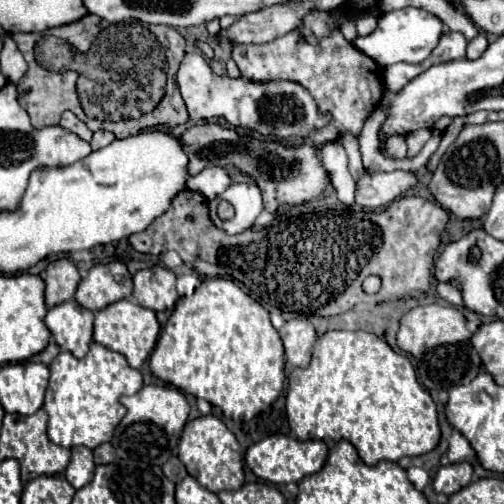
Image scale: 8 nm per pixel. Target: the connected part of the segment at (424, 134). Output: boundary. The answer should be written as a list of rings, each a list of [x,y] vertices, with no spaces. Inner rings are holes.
[[[419,130],[419,132],[407,134],[407,148],[409,148],[407,156],[415,156],[429,138],[431,138],[431,130]]]

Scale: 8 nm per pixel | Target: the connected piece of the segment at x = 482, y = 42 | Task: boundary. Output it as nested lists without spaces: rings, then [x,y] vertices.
[[[479,32],[479,36],[475,36],[475,40],[471,40],[469,46],[467,46],[467,58],[469,60],[475,60],[485,50],[487,50],[487,36],[485,36],[485,32]]]

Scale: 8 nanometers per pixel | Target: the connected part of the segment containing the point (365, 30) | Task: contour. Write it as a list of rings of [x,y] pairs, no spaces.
[[[373,16],[361,18],[361,20],[357,22],[357,34],[359,34],[359,36],[367,36],[367,34],[371,34],[375,28],[377,28],[377,20],[375,20]]]

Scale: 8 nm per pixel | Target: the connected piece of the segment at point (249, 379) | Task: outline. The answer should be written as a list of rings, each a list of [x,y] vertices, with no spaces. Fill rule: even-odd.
[[[209,278],[189,298],[179,298],[149,360],[151,372],[187,394],[207,400],[223,410],[223,416],[241,422],[267,410],[283,390],[285,356],[283,342],[269,320],[269,312],[232,278]]]

